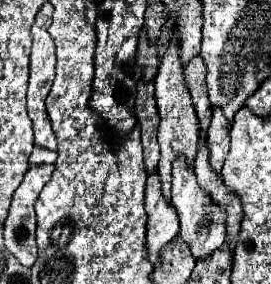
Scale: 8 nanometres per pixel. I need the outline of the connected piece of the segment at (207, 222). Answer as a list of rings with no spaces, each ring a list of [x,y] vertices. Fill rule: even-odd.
[[[177,159],[173,163],[173,189],[171,189],[171,193],[173,193],[171,203],[177,209],[179,225],[181,225],[179,237],[189,245],[191,255],[197,261],[211,257],[223,245],[223,211],[219,211],[219,207],[215,207],[215,203],[211,203],[211,199],[207,199],[207,195],[203,195],[203,191],[199,191],[195,173],[185,163],[185,159]]]

